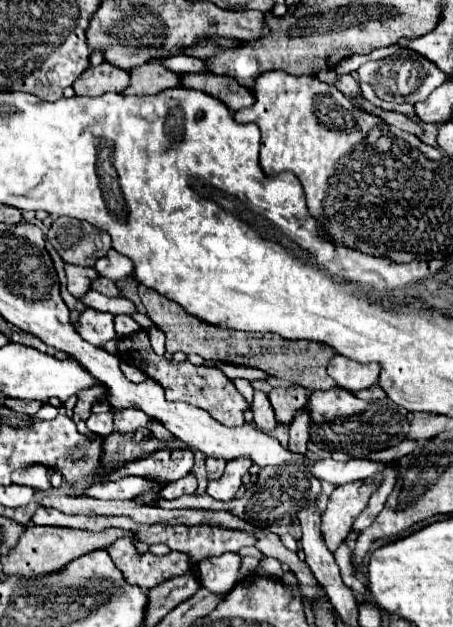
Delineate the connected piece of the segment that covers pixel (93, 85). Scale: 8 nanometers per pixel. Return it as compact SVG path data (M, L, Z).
M102 62L100 66L90 66L84 70L82 76L74 82L74 90L78 96L100 96L104 92L124 92L128 84L128 70L110 66L110 62Z

